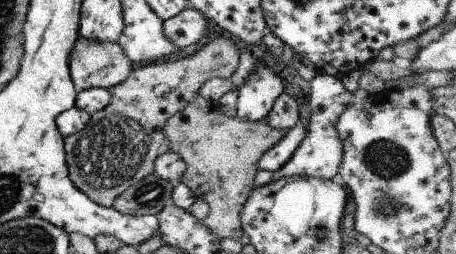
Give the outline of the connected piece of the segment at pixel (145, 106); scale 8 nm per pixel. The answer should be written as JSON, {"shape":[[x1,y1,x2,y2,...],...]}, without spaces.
{"shape":[[214,35,206,45,188,57,165,59,140,69,132,70,129,76,114,88,109,88,111,100,104,109,90,116,88,125,78,133,63,138,65,160,68,164,72,183,84,192,94,203,105,208,112,208,114,200,129,187,144,179,155,171,154,160,170,151,169,139,164,133,164,124,175,113,183,110,193,97,198,95,200,88,212,78,230,78,239,64,239,49,232,39]]}

